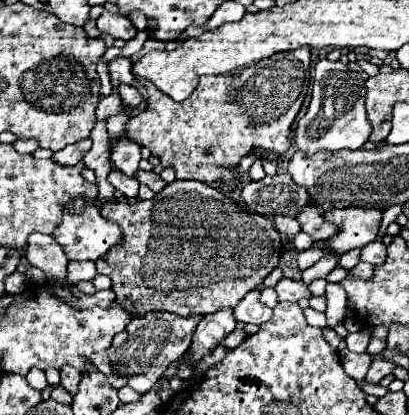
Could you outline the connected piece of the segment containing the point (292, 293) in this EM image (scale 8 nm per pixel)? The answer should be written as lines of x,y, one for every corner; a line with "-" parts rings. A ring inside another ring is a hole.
283,278
277,286
275,286
277,294
279,294
279,302
287,300
287,302
299,302
301,298
311,298
311,290
307,284
303,284
301,280
289,280

